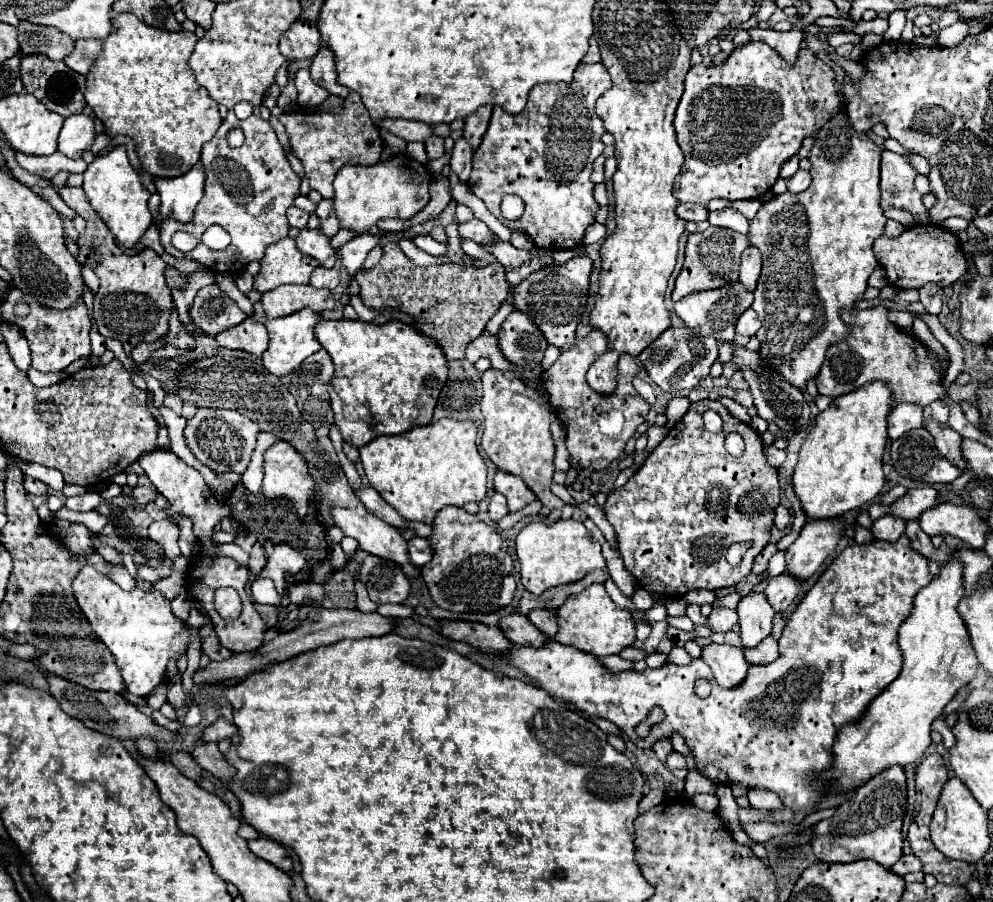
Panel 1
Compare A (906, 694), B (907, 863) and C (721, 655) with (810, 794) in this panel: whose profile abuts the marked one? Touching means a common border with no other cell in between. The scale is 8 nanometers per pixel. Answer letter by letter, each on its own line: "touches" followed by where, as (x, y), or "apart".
A: touches (899, 649)
B: apart
C: touches (717, 681)

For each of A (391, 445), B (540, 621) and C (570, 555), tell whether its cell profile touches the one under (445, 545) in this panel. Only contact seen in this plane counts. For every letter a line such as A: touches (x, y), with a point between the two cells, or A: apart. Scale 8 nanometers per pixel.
A: touches (442, 508)
B: apart
C: touches (515, 564)

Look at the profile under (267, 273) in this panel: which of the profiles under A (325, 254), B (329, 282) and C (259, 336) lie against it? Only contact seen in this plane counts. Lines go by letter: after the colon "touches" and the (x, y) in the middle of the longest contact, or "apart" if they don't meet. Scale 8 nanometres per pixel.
A: touches (304, 254)
B: touches (312, 272)
C: apart

